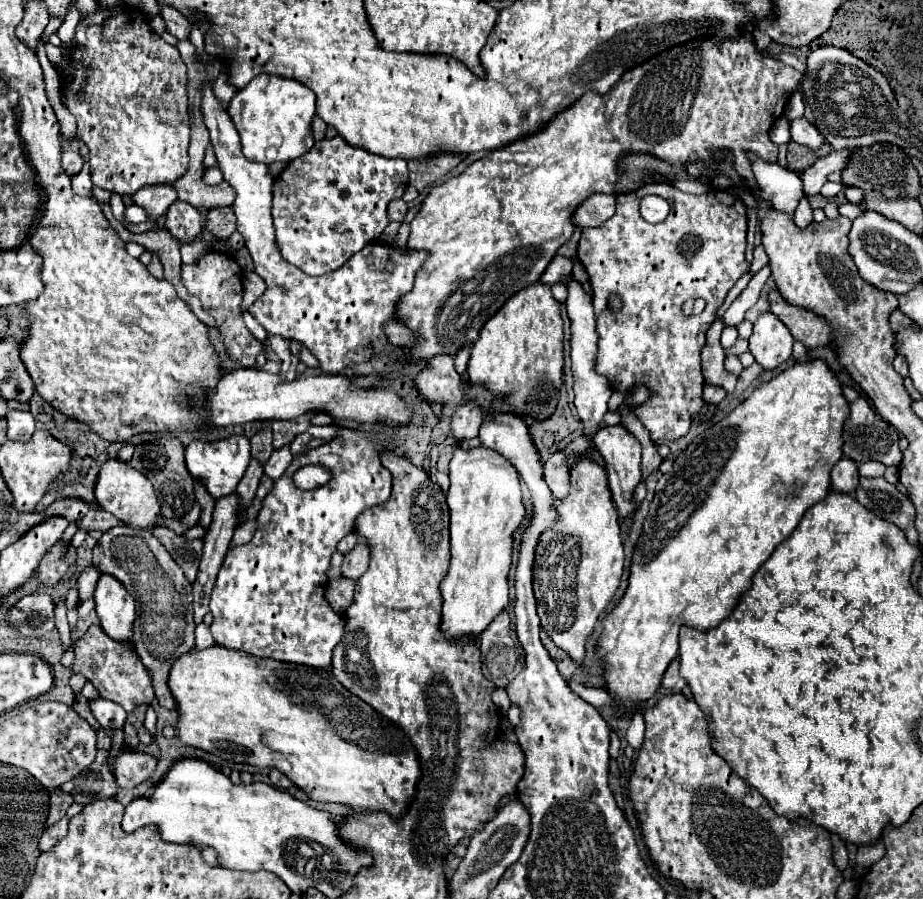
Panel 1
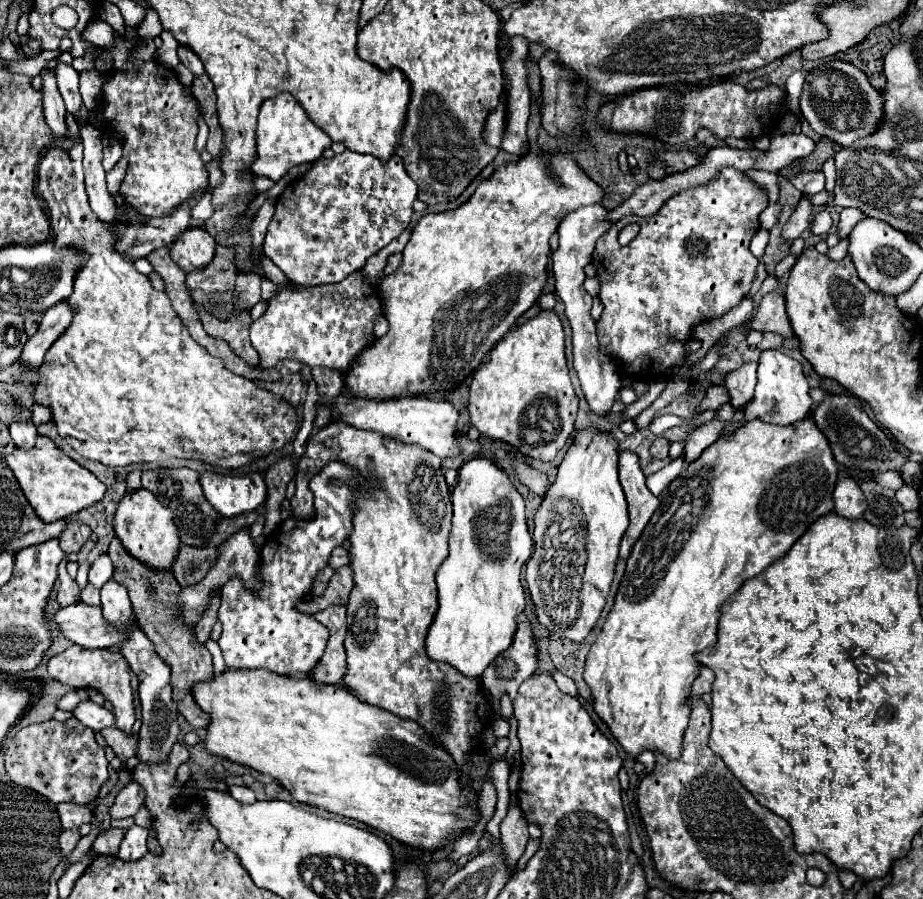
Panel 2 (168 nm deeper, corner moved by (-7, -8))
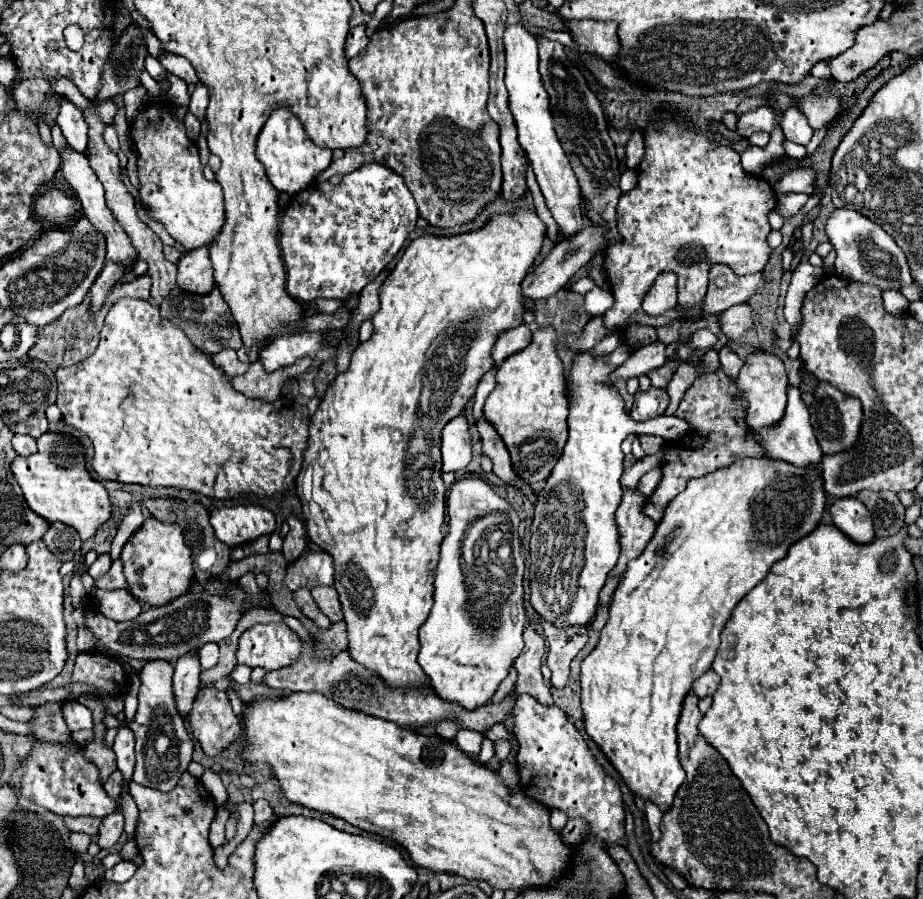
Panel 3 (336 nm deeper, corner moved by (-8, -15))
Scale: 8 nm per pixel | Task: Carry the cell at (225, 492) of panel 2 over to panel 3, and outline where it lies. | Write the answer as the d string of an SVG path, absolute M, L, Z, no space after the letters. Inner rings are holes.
M231 506L231 508L221 508L211 512L211 526L215 530L215 536L219 542L227 544L229 548L247 544L257 540L259 536L271 536L275 532L275 516L261 506Z

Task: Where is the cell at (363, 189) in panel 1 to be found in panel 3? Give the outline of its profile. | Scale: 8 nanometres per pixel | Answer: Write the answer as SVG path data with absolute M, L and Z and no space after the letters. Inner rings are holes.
M365 164L339 184L313 184L291 198L279 226L287 292L305 304L319 298L347 302L395 258L417 218L417 204L403 178L381 164Z

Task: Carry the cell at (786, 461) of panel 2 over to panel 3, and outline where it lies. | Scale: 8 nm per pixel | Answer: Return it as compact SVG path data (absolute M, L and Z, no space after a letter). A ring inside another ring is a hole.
M743 458L743 460L733 462L727 468L721 468L717 472L705 474L697 480L691 480L687 484L687 488L667 506L665 516L659 522L657 532L655 532L653 540L649 542L649 546L645 548L645 552L627 564L627 570L621 576L621 582L609 604L609 620L607 620L605 628L601 630L601 638L599 638L595 650L581 664L581 706L583 706L585 732L599 746L599 750L607 756L607 760L621 774L623 782L635 796L641 796L643 800L657 804L663 812L667 812L671 808L677 788L685 782L685 770L681 768L679 756L677 756L677 732L675 732L679 712L681 712L681 700L685 700L685 692L691 692L693 680L711 668L711 662L719 648L719 634L721 634L725 622L731 618L731 612L739 604L739 600L767 576L769 568L787 554L791 544L795 544L797 540L801 540L803 536L807 536L809 532L815 530L815 526L821 520L823 510L825 510L825 490L823 490L823 478L821 478L819 470L795 468L787 462L773 460L773 458Z

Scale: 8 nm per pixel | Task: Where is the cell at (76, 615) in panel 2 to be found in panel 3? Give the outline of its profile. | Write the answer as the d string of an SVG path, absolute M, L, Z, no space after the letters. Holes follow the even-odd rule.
M235 586L233 598L209 596L207 592L203 592L201 596L185 594L163 608L143 610L141 616L129 622L113 622L95 610L85 612L85 618L87 618L87 628L93 632L93 638L99 640L105 648L115 650L125 658L135 658L145 662L169 660L169 658L179 658L191 652L193 648L197 650L207 642L221 642L223 638L227 638L241 618L243 598L245 598L245 592L239 586Z

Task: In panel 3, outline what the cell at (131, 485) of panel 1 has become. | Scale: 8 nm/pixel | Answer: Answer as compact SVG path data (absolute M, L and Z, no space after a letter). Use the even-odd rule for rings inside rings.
M149 516L143 526L129 538L121 552L123 572L129 584L129 592L145 608L165 606L179 596L187 594L193 584L193 558L191 550L183 540L183 532L177 526L161 524L157 518Z

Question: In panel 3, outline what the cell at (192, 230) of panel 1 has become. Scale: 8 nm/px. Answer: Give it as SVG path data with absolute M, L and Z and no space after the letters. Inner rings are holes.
M197 248L187 252L177 264L177 286L191 294L209 294L215 286L213 268L209 260L209 248Z

